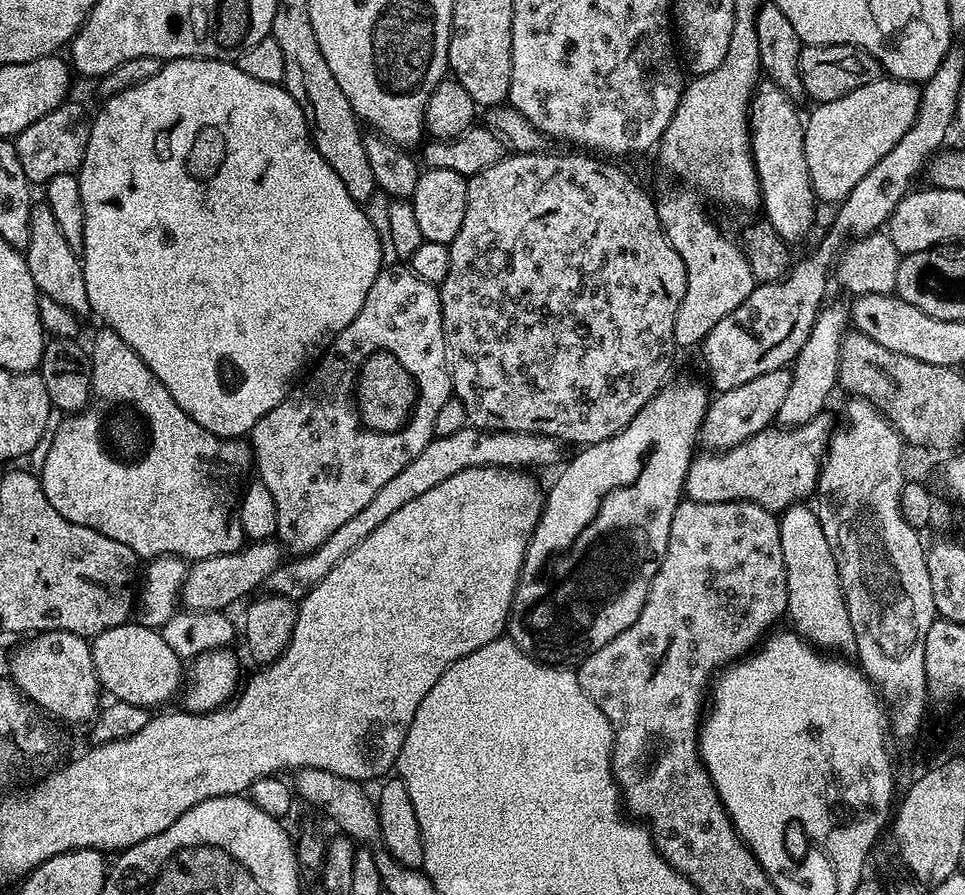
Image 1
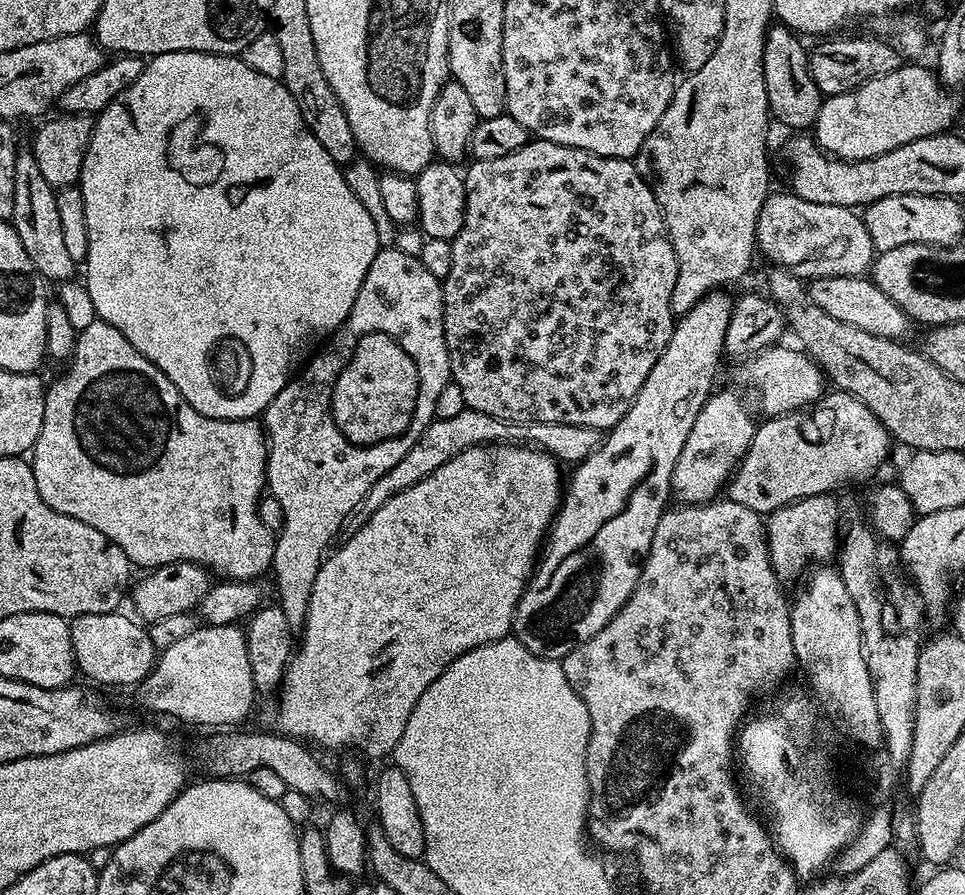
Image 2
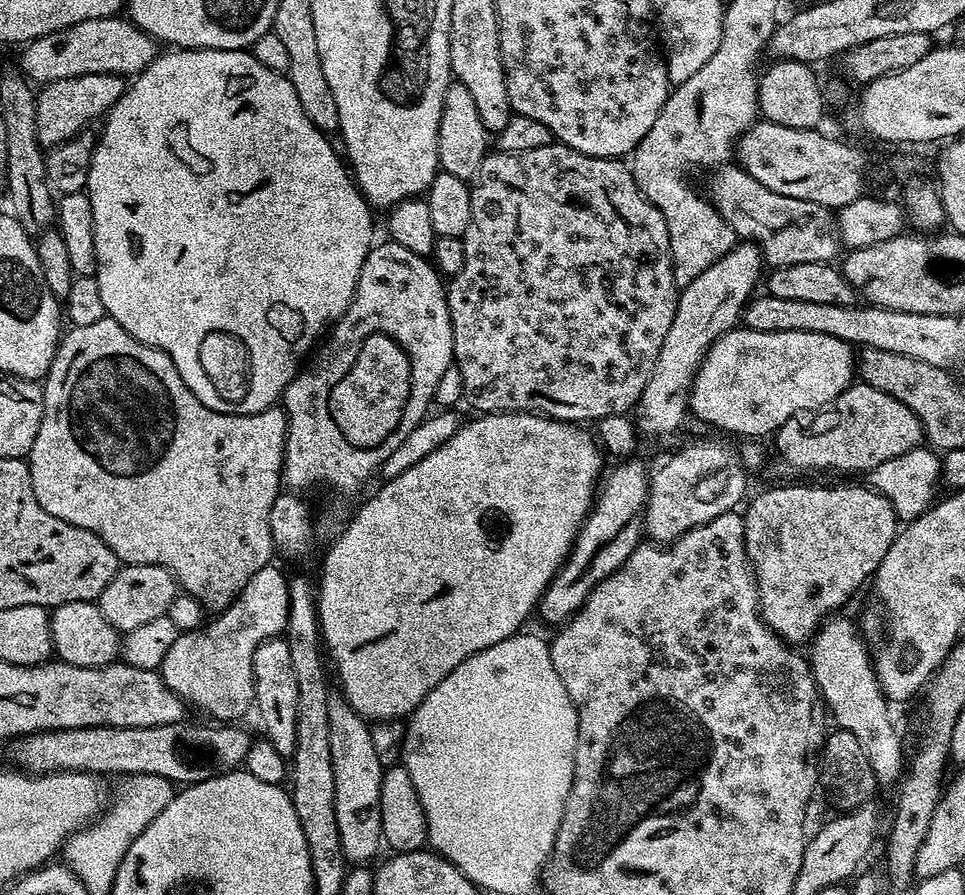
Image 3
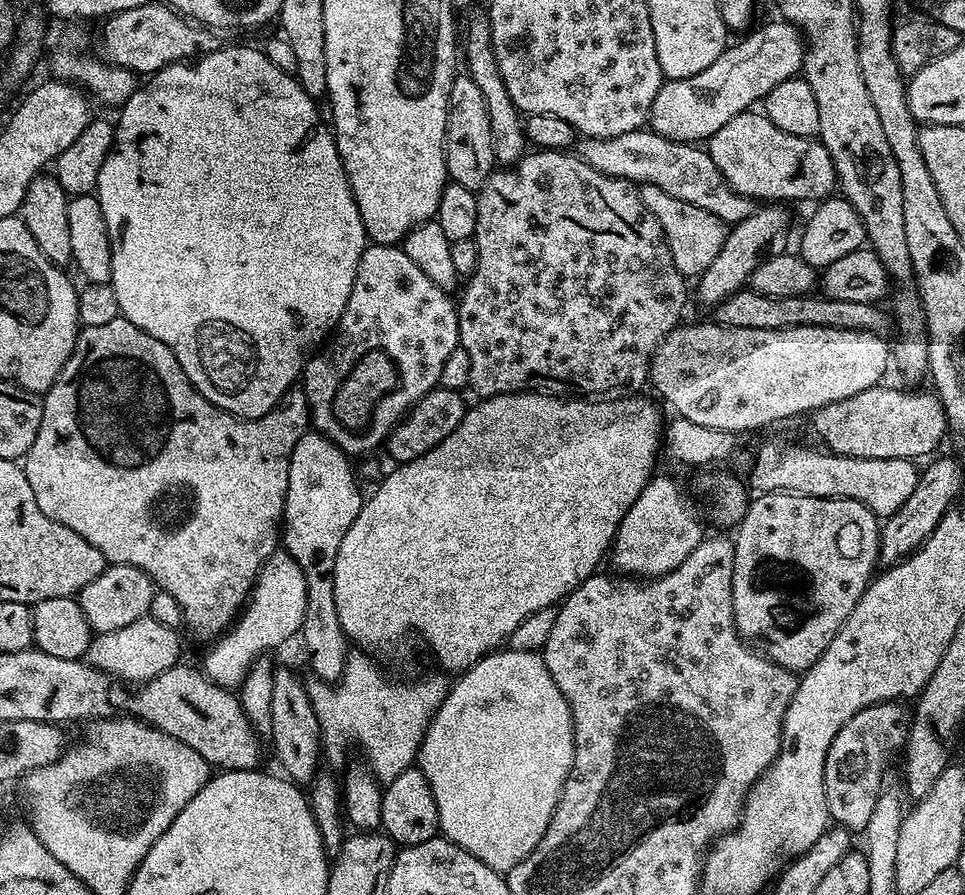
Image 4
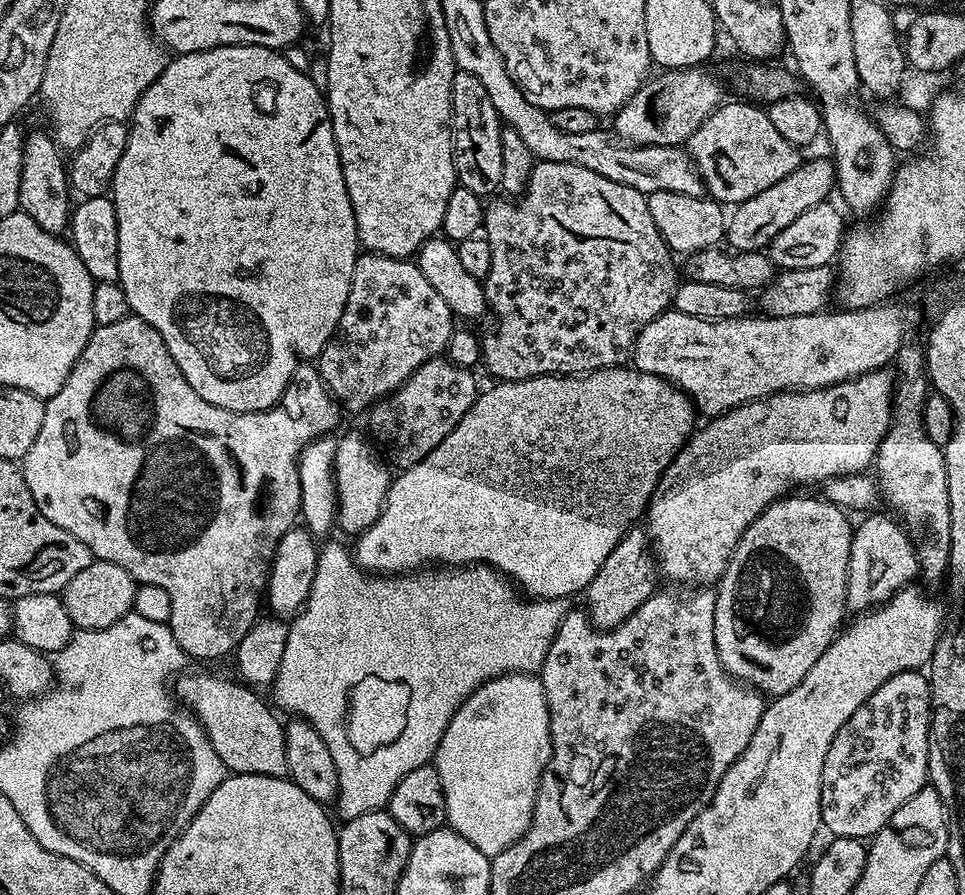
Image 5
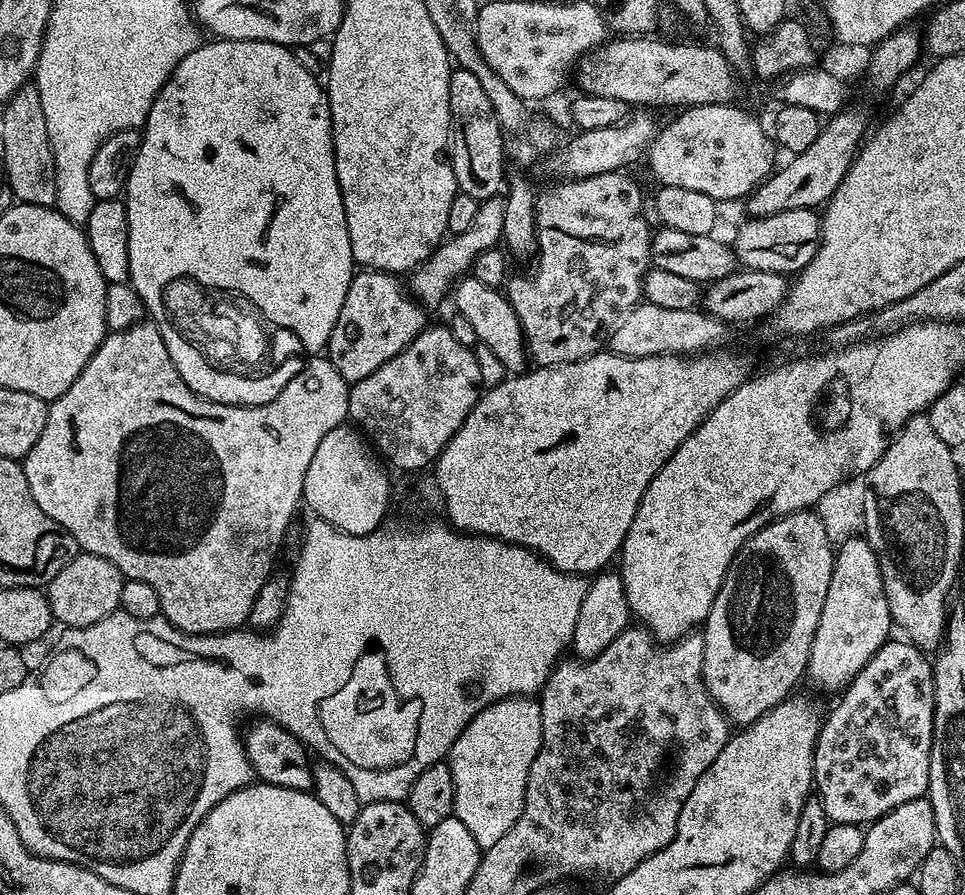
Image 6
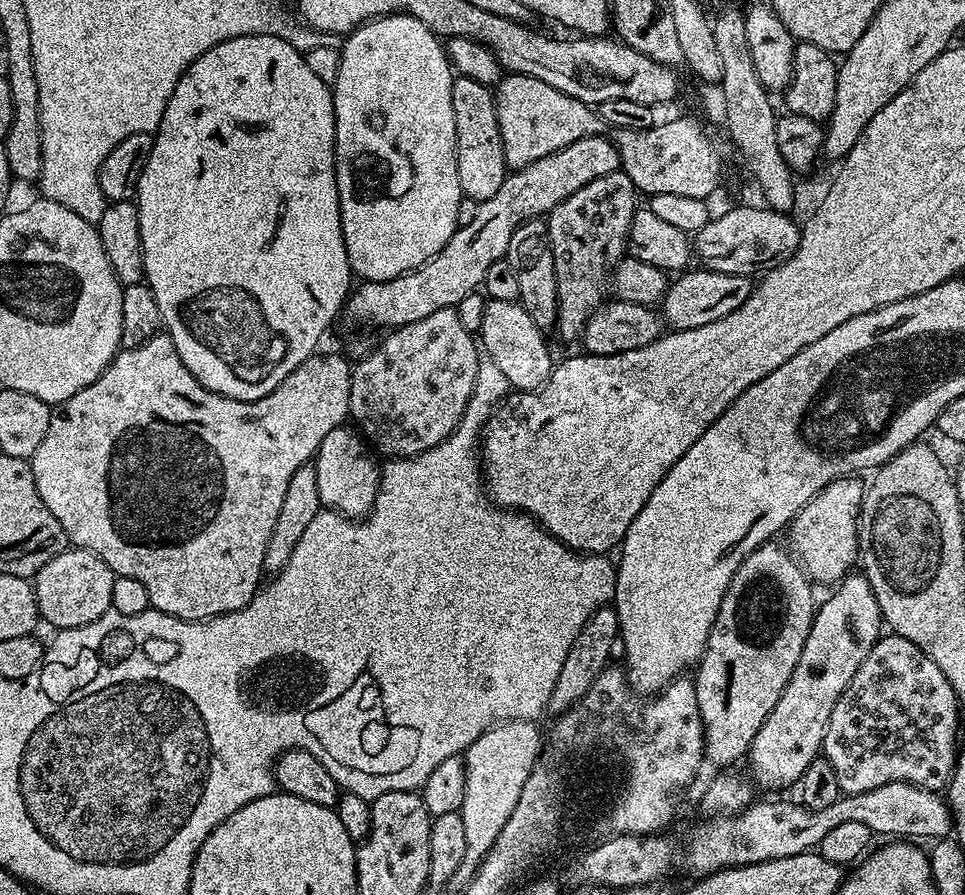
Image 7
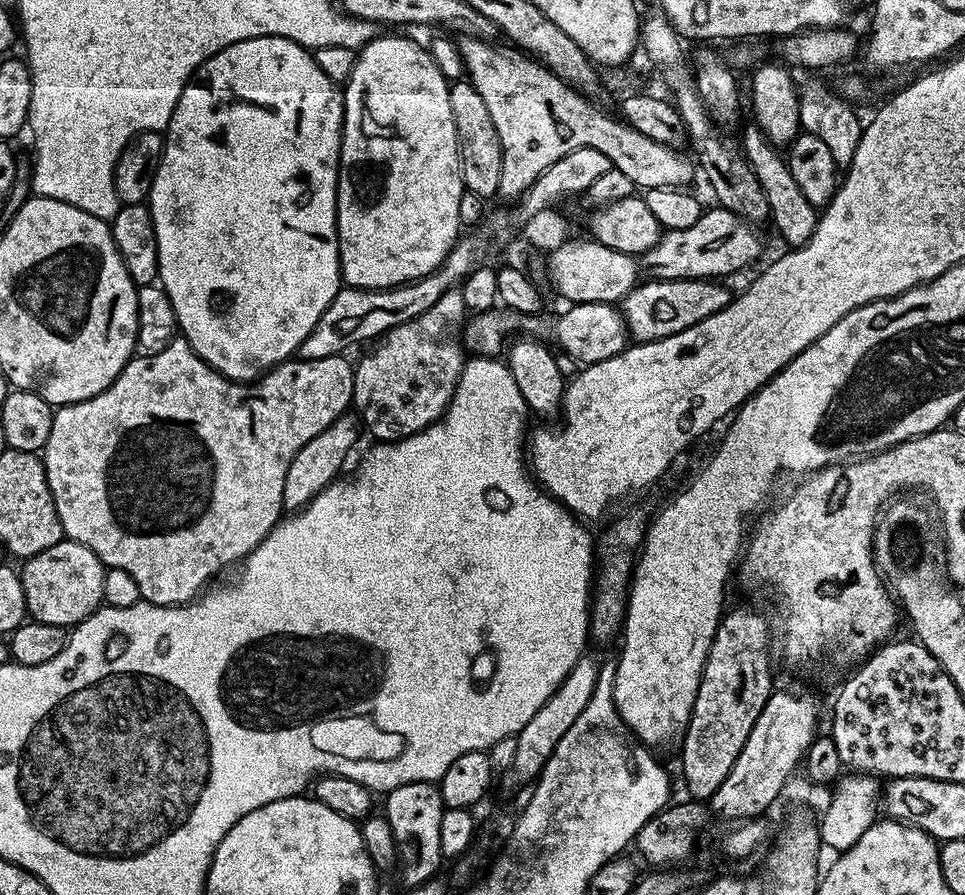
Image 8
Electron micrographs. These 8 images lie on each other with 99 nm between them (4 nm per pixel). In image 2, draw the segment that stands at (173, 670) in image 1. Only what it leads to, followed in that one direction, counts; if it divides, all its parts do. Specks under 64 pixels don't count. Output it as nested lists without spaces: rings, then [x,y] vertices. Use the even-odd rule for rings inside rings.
[[[117,610],[106,614],[86,614],[71,621],[76,667],[81,677],[84,675],[86,679],[93,680],[88,681],[93,685],[113,684],[116,688],[123,684],[137,686],[147,678],[156,664],[158,650],[152,645],[148,628],[131,615],[123,616],[122,613]]]

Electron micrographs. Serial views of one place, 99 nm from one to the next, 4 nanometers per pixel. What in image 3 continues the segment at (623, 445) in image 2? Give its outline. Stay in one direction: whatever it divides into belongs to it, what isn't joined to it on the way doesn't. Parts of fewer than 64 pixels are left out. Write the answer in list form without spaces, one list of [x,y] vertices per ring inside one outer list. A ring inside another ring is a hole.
[[[738,242],[714,266],[710,266],[702,274],[698,274],[698,278],[694,278],[694,282],[679,289],[674,310],[674,322],[670,322],[670,330],[666,330],[666,342],[662,342],[656,370],[653,372],[650,382],[646,382],[646,390],[642,390],[640,395],[638,428],[643,435],[645,432],[648,436],[668,436],[683,426],[684,415],[687,417],[690,412],[692,383],[702,362],[708,357],[710,346],[715,340],[722,338],[722,334],[726,334],[741,323],[744,307],[748,305],[749,300],[753,299],[754,293],[757,291],[757,289],[755,290],[756,283],[759,280],[761,283],[765,272],[764,255],[760,253],[760,248],[751,242]],[[628,458],[612,473],[607,473],[602,487],[592,505],[592,511],[584,518],[584,524],[576,535],[576,543],[565,560],[563,567],[548,584],[544,597],[538,605],[538,616],[548,624],[563,626],[575,616],[586,603],[588,595],[614,574],[630,558],[630,554],[642,543],[644,532],[644,511],[648,503],[650,472],[637,458]]]

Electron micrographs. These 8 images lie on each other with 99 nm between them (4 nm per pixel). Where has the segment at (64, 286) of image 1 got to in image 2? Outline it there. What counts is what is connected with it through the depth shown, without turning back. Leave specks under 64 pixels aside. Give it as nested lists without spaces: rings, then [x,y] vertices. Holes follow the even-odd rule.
[[[31,150],[17,151],[14,162],[14,214],[11,218],[12,229],[18,234],[26,254],[30,254],[30,262],[44,277],[45,281],[63,282],[73,279],[78,264],[70,258],[66,251],[66,242],[62,238],[62,218],[58,214],[57,189],[52,187],[46,178],[42,178],[42,170],[38,170],[38,162],[34,160]]]

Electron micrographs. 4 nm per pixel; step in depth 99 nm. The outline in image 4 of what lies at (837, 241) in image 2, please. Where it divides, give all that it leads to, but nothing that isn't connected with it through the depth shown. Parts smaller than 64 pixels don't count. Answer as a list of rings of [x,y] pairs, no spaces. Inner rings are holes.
[[[651,130],[630,134],[618,134],[614,138],[588,138],[579,145],[578,155],[594,170],[607,176],[631,180],[633,184],[656,184],[658,190],[666,190],[670,198],[690,202],[698,210],[710,210],[725,226],[742,222],[754,211],[753,201],[738,194],[722,178],[722,170],[714,166],[714,158],[695,143],[683,144]],[[584,143],[584,145],[582,145]]]

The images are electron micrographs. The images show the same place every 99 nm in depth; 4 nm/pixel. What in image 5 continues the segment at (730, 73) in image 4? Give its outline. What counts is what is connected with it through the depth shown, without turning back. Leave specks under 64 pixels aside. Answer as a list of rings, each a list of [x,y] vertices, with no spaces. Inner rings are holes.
[[[693,67],[664,70],[660,72],[661,76],[653,75],[637,90],[630,102],[614,114],[614,121],[616,120],[615,135],[623,143],[637,144],[638,146],[675,148],[687,145],[688,139],[694,134],[694,130],[698,130],[698,126],[702,126],[702,122],[706,122],[706,118],[710,118],[710,114],[716,111],[722,103],[719,82],[710,73],[702,71],[704,70],[699,67]]]

